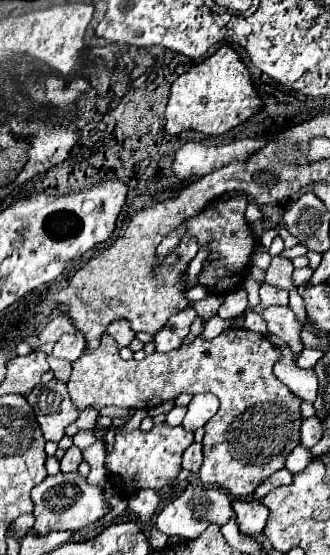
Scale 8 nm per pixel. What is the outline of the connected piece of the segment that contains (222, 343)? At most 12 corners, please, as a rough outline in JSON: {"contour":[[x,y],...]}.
{"contour":[[229,328],[123,360],[103,334],[67,380],[79,410],[221,400],[199,478],[247,498],[301,444],[281,352]]}

